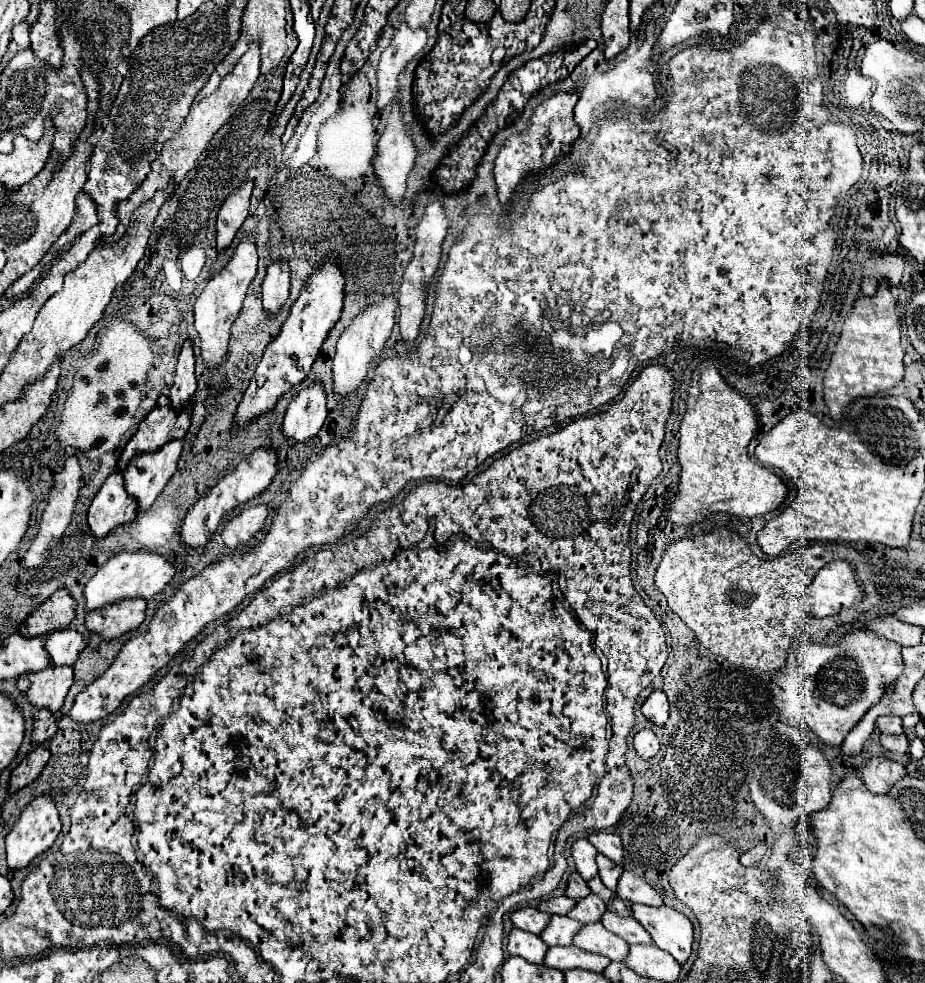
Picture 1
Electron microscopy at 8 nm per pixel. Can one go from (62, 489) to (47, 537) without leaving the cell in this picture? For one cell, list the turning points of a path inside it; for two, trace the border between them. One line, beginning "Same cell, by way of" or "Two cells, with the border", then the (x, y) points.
Same cell, by way of (55, 513)

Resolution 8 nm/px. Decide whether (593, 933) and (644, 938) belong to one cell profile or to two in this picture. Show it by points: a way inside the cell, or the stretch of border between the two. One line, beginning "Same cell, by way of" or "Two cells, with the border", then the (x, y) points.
Two cells, with the border (601, 921), (601, 924), (609, 932), (614, 932), (630, 945)

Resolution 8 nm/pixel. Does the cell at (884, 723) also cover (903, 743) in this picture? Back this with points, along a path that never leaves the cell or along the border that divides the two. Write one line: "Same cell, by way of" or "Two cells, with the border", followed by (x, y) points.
Two cells, with the border (878, 732), (899, 735), (902, 734), (904, 731)

